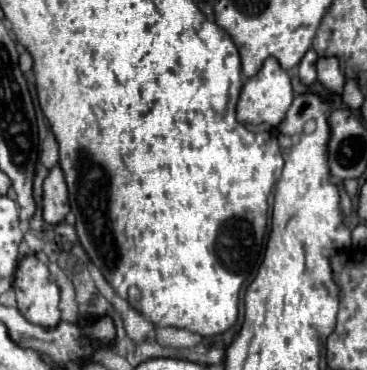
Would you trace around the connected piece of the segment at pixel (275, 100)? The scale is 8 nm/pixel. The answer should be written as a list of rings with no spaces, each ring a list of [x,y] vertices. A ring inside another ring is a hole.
[[[268,57],[264,61],[262,69],[244,83],[240,99],[238,99],[238,107],[236,107],[236,119],[244,125],[246,123],[266,125],[266,129],[274,129],[284,119],[284,115],[292,103],[292,97],[294,97],[294,91],[292,91],[292,81],[290,81],[288,73],[280,67],[278,59]]]

